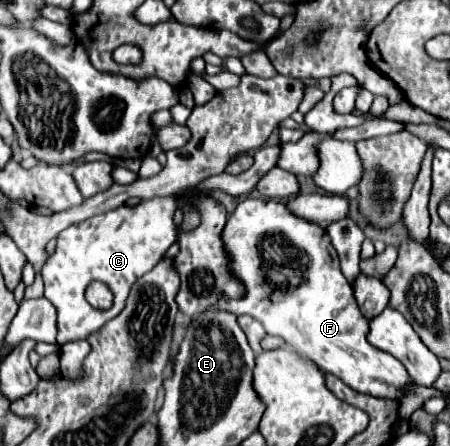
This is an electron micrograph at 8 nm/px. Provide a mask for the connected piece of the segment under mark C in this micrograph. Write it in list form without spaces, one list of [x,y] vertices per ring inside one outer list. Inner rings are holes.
[[[266,146],[256,150],[254,154],[254,164],[246,172],[232,176],[228,172],[222,172],[218,176],[210,176],[196,184],[194,188],[184,190],[182,194],[172,194],[172,196],[156,196],[150,200],[142,200],[136,206],[118,206],[116,210],[110,210],[100,216],[92,216],[84,222],[68,226],[64,232],[58,236],[58,244],[54,254],[48,258],[44,266],[44,286],[46,292],[44,296],[54,304],[56,314],[58,314],[58,344],[66,344],[70,340],[80,340],[86,338],[88,334],[96,332],[102,328],[104,322],[112,320],[120,308],[124,308],[124,292],[130,290],[136,278],[144,276],[148,270],[152,270],[166,254],[166,250],[178,242],[180,232],[190,232],[200,224],[200,214],[194,208],[192,196],[200,194],[210,194],[212,190],[222,190],[234,198],[248,196],[256,190],[256,184],[260,178],[276,166],[276,156],[280,154],[278,146]],[[176,210],[184,212],[184,220],[180,226],[174,224],[172,216]],[[94,280],[104,282],[112,294],[114,302],[108,310],[98,310],[92,308],[86,298],[86,286]]]

